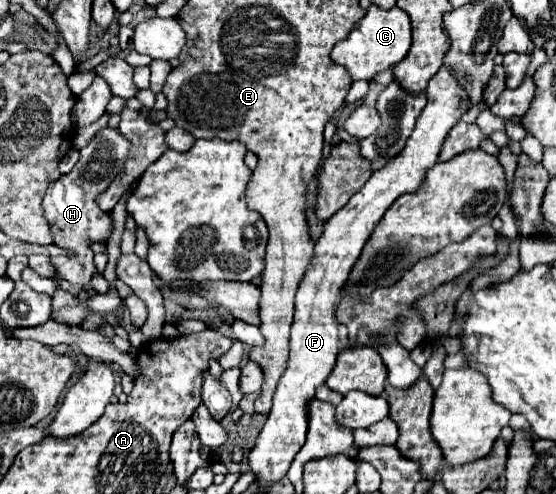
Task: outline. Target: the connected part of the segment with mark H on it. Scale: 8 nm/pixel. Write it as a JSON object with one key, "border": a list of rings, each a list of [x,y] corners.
{"border":[[[105,125],[91,141],[89,145],[85,145],[79,153],[79,161],[75,163],[75,167],[61,175],[55,183],[49,185],[45,197],[43,197],[43,215],[51,227],[51,235],[55,239],[53,245],[61,247],[63,251],[67,251],[67,255],[59,255],[59,257],[51,257],[51,265],[55,267],[55,293],[53,293],[53,311],[59,311],[63,307],[73,307],[73,305],[81,305],[85,301],[89,301],[93,295],[97,295],[95,289],[83,289],[77,295],[71,295],[69,291],[65,291],[59,285],[61,281],[73,283],[73,285],[87,285],[91,283],[93,275],[97,273],[95,263],[93,263],[93,251],[89,249],[91,243],[105,243],[111,237],[113,231],[113,219],[111,215],[107,215],[105,211],[99,211],[99,205],[95,205],[95,199],[107,191],[107,187],[113,183],[113,179],[119,175],[119,171],[123,171],[123,163],[127,161],[129,155],[129,147],[131,143],[127,143],[127,139],[123,139],[123,135],[119,135],[117,129]]]}

